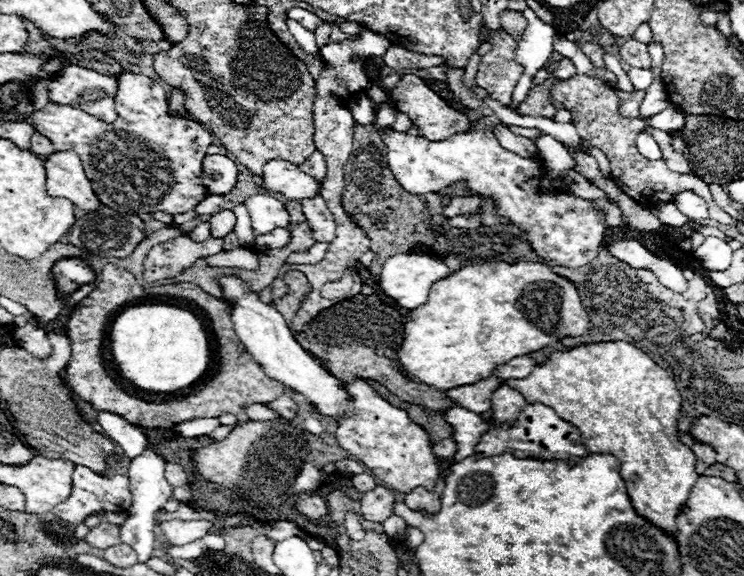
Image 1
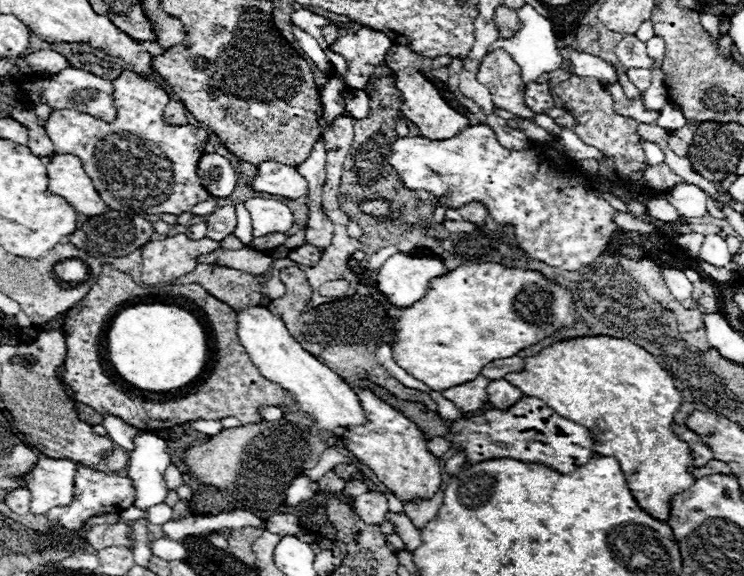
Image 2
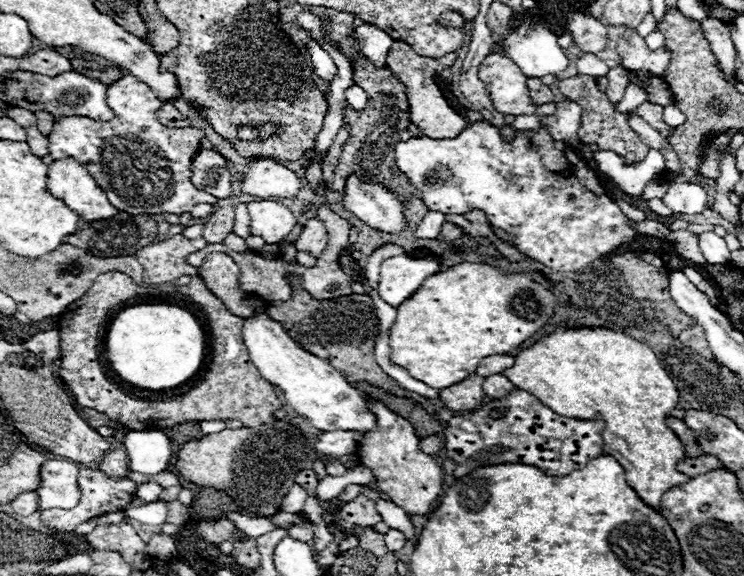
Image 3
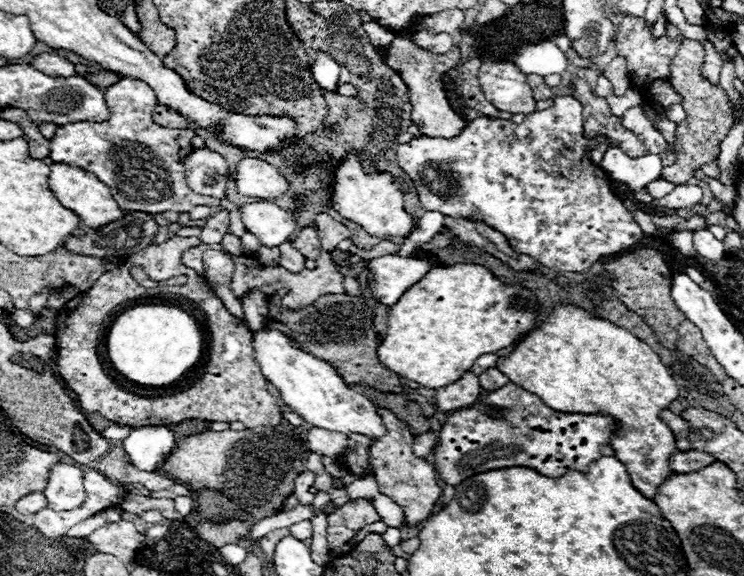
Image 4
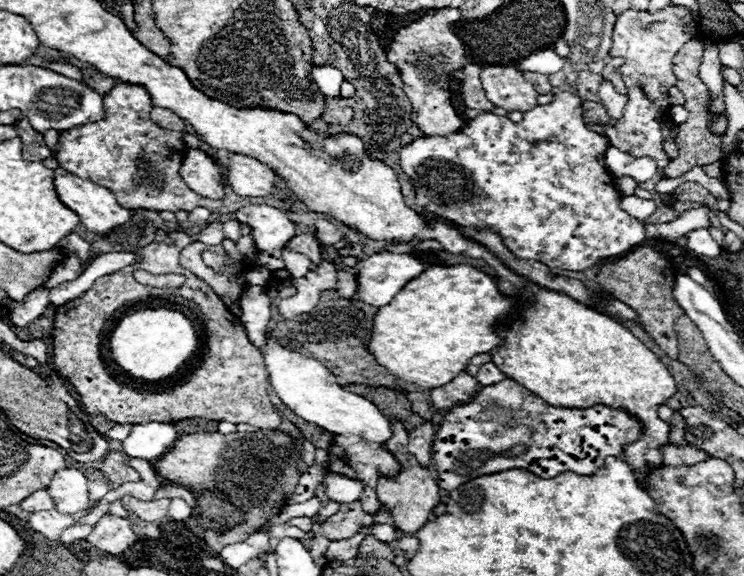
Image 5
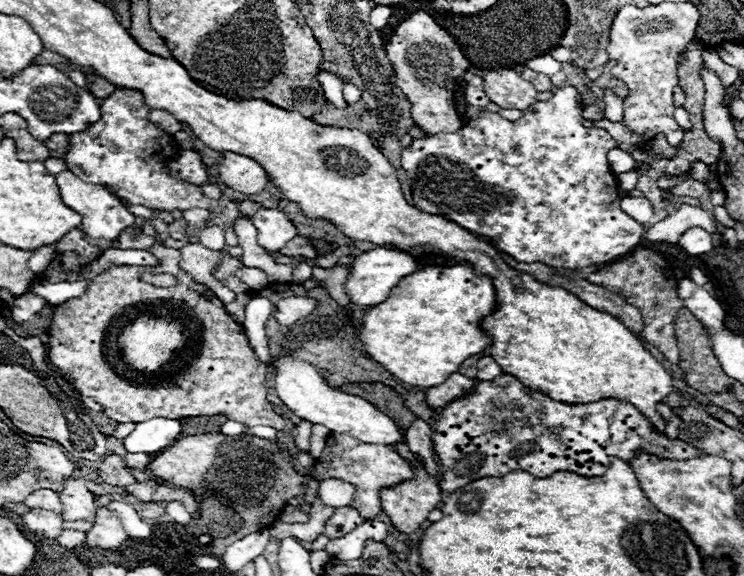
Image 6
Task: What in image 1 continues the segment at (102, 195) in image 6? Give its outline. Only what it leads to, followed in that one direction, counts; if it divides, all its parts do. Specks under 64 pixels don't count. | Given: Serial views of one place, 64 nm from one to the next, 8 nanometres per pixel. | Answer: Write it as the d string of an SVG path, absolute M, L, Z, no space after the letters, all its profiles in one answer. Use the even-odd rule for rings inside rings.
M54 152L44 162L48 180L46 192L56 198L68 198L84 212L94 212L102 206L84 174L82 162L74 152Z

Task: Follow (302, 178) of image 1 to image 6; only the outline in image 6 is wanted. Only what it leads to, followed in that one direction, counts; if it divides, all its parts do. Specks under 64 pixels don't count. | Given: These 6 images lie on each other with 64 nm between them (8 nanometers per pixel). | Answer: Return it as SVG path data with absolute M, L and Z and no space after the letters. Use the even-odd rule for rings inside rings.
M222 152L214 168L216 168L216 180L220 184L242 194L258 194L268 184L264 168L248 156Z

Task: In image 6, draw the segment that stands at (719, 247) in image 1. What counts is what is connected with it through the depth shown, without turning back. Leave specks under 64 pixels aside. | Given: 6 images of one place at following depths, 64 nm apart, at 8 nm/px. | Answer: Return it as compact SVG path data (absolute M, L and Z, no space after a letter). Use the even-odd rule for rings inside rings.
M690 228L686 230L680 238L678 238L678 244L692 256L696 254L704 254L704 252L710 252L714 246L712 246L712 240L710 240L710 234L702 228Z

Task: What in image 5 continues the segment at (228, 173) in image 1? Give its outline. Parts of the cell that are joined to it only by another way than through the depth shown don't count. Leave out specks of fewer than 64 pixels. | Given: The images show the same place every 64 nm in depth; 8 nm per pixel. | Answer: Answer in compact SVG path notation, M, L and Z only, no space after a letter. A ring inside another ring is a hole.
M190 148L182 160L180 176L198 194L220 200L224 198L224 176L222 168L212 162L202 150Z

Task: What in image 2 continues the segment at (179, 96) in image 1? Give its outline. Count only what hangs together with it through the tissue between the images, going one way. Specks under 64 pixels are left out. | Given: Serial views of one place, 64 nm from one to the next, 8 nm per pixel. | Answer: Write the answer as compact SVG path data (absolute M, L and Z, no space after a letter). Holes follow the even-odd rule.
M170 100L170 102L168 102L168 106L164 108L162 118L164 118L168 124L186 124L186 122L188 122L182 102L176 102L176 100Z

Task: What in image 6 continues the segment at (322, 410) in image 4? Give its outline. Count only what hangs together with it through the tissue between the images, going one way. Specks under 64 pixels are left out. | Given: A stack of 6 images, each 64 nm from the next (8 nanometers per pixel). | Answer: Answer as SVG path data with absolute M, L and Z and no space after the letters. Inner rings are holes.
M284 356L278 360L278 370L274 374L276 382L276 392L280 400L300 418L312 422L312 424L322 424L330 432L348 432L350 436L368 442L368 444L384 444L384 446L394 446L402 442L402 432L394 424L392 418L382 414L376 406L366 402L360 396L352 396L346 392L340 392L332 386L326 384L326 380L320 376L320 372L302 360L292 360L290 356Z

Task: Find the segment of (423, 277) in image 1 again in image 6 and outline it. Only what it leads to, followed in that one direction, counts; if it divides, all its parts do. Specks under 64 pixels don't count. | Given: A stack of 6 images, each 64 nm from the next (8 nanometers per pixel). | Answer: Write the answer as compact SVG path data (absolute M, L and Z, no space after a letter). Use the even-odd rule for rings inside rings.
M372 248L366 252L360 252L358 256L354 256L352 264L350 264L350 274L348 280L344 284L346 294L350 296L352 304L358 306L376 306L380 302L384 302L390 294L390 290L408 274L414 274L420 268L420 264L404 252L398 250L386 250L386 248Z

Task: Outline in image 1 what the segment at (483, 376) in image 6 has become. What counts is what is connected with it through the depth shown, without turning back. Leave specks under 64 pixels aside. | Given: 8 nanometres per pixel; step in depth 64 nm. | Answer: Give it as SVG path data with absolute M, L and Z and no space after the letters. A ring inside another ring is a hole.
M502 384L498 390L494 390L492 414L498 422L512 422L518 418L524 404L526 404L526 400L522 398L522 394L518 390L508 388L508 384Z

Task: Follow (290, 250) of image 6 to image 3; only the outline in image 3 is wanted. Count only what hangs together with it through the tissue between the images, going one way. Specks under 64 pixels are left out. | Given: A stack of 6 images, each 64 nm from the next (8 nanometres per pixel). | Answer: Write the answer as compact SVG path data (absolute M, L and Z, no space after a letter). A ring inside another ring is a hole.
M312 218L302 228L302 232L300 232L298 240L294 242L294 246L296 246L296 250L308 252L310 256L318 258L322 254L322 250L326 248L326 240L328 240L328 236L326 236L324 224L318 218Z

